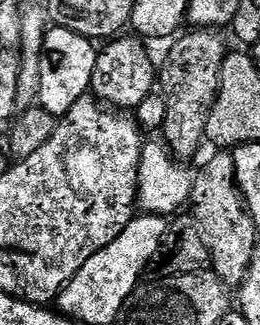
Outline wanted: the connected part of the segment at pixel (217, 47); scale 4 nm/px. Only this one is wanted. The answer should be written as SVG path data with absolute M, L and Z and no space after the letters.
M212 29L182 32L168 46L165 62L162 65L160 62L159 93L167 103L167 119L163 119L160 132L170 153L178 159L195 156L205 141L207 115L211 115L211 107L215 107L217 93L221 90L221 68L227 52L221 36Z

